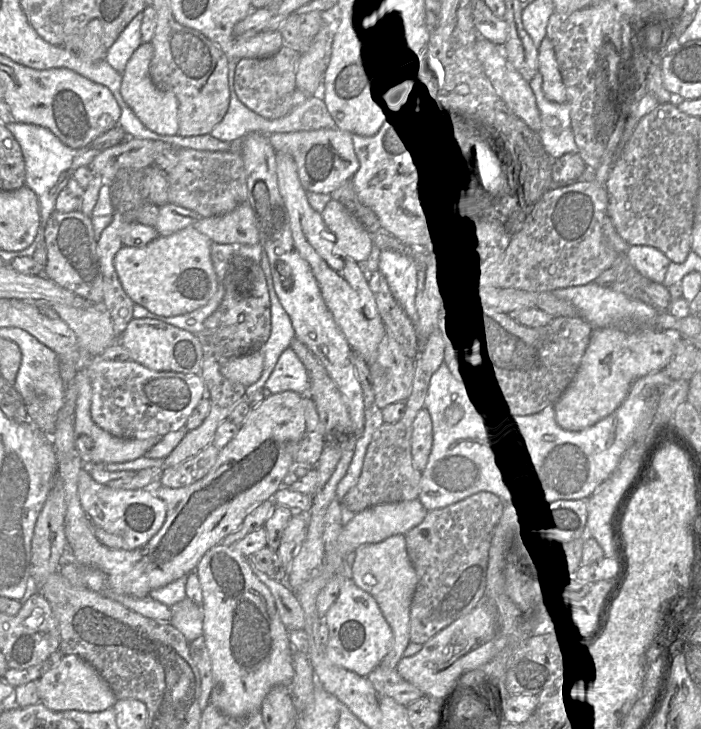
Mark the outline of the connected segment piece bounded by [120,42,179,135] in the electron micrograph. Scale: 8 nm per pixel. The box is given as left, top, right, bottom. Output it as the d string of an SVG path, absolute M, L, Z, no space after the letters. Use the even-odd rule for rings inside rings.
M142 42L134 51L122 73L121 96L145 127L161 135L175 135L179 131L179 102L173 92L161 90L153 83L149 74L153 51L151 42Z

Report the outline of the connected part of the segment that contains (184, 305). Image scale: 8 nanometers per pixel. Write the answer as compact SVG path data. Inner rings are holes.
M188 226L170 235L159 235L143 247L123 245L114 257L114 267L121 285L134 302L159 316L177 316L205 305L216 293L217 276L211 260L211 240L194 226Z

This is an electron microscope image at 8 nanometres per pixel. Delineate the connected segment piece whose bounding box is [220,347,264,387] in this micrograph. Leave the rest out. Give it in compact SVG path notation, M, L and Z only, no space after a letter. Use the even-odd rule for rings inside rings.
M263 347L261 350L236 357L225 363L221 374L230 381L243 384L245 387L255 383L263 370Z

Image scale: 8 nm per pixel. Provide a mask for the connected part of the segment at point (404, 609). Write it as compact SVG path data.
M397 534L378 543L362 544L354 553L351 577L359 588L374 597L393 632L392 647L379 666L396 668L410 643L410 608L417 585L417 575L407 553L405 536Z

